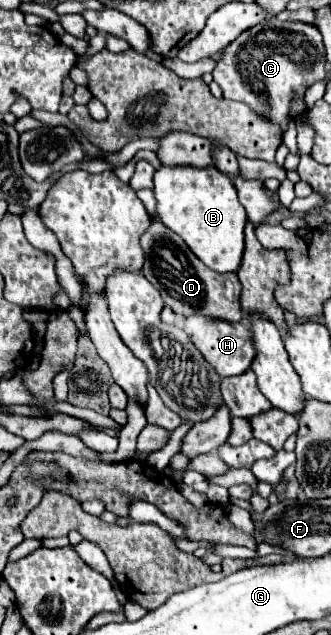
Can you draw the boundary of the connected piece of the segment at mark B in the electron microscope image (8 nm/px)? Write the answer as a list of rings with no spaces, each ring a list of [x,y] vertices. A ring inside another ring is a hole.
[[[162,166],[154,174],[154,196],[156,196],[156,214],[154,218],[166,228],[176,232],[186,246],[214,272],[238,272],[244,252],[244,226],[246,212],[238,202],[236,188],[230,178],[216,168],[192,168],[192,166]]]

